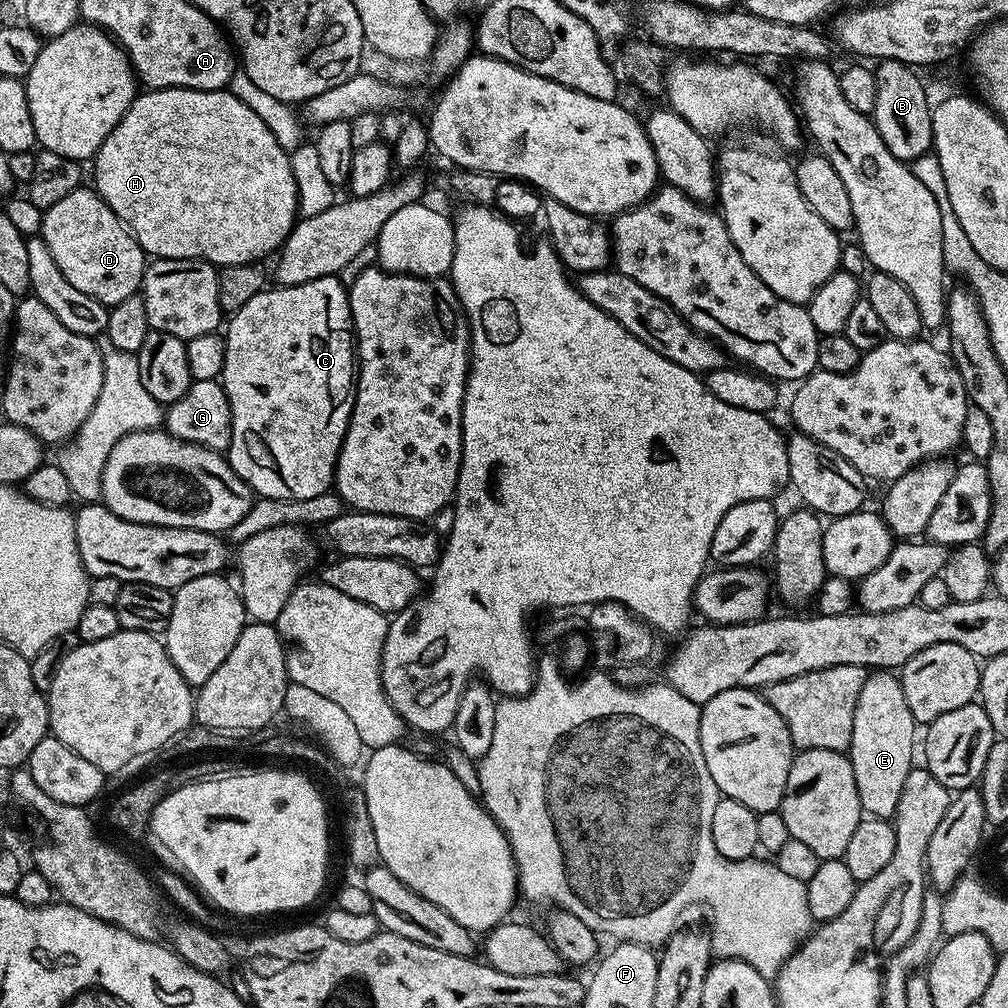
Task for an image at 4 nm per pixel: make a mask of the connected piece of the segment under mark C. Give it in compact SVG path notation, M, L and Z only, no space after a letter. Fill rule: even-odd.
M340 276L318 278L314 282L306 282L302 286L265 287L263 292L254 294L242 310L231 313L228 332L224 336L226 346L226 362L222 373L222 383L226 390L226 398L230 402L232 415L232 441L226 453L228 464L252 488L257 497L266 500L305 500L318 498L318 494L329 491L336 478L336 463L342 442L348 433L348 423L352 417L352 401L354 399L354 377L358 368L354 363L354 329L352 327L352 311L348 301L348 288Z

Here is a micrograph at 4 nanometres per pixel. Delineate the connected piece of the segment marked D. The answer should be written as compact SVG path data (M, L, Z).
M87 186L75 188L70 194L66 194L66 198L62 198L62 202L54 202L54 206L50 206L44 212L42 239L50 250L52 261L56 263L58 270L62 270L70 286L78 286L82 294L90 294L90 298L111 306L141 291L146 253L140 249L138 242L125 228L123 222L112 213L110 206L106 206L100 193L91 187L88 188Z

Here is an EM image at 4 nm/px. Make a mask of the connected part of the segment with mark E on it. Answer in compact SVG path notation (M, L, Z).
M888 670L869 673L854 708L853 729L848 757L854 770L861 809L867 815L889 819L895 815L906 776L914 767L914 734L918 731L895 673Z

